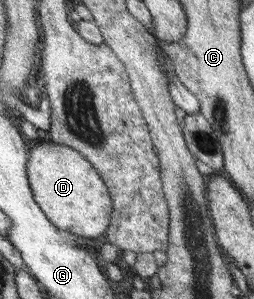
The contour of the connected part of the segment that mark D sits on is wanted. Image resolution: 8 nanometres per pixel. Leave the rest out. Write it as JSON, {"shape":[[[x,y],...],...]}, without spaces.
{"shape":[[[44,140],[30,151],[29,173],[35,200],[46,216],[60,229],[85,238],[101,236],[113,219],[109,187],[97,169],[74,148]]]}

